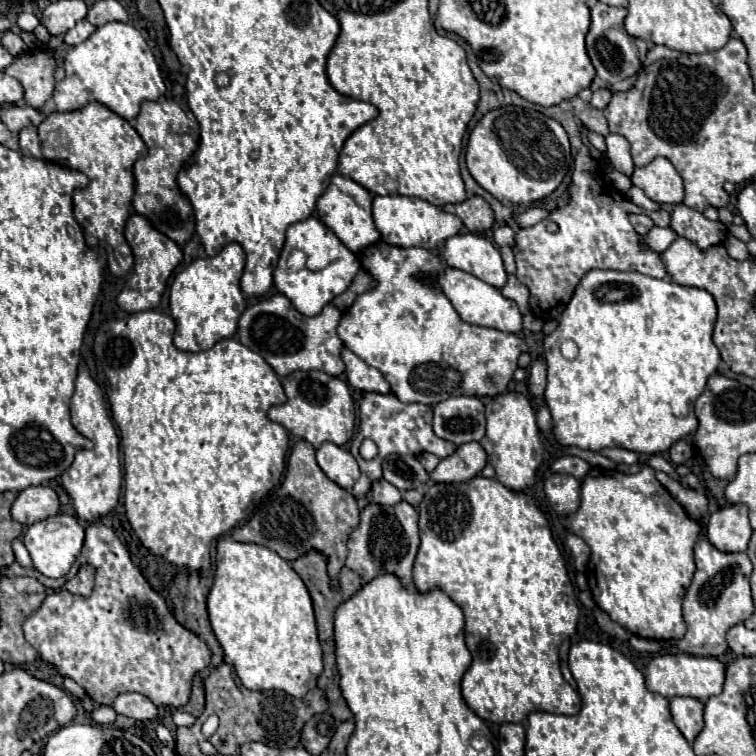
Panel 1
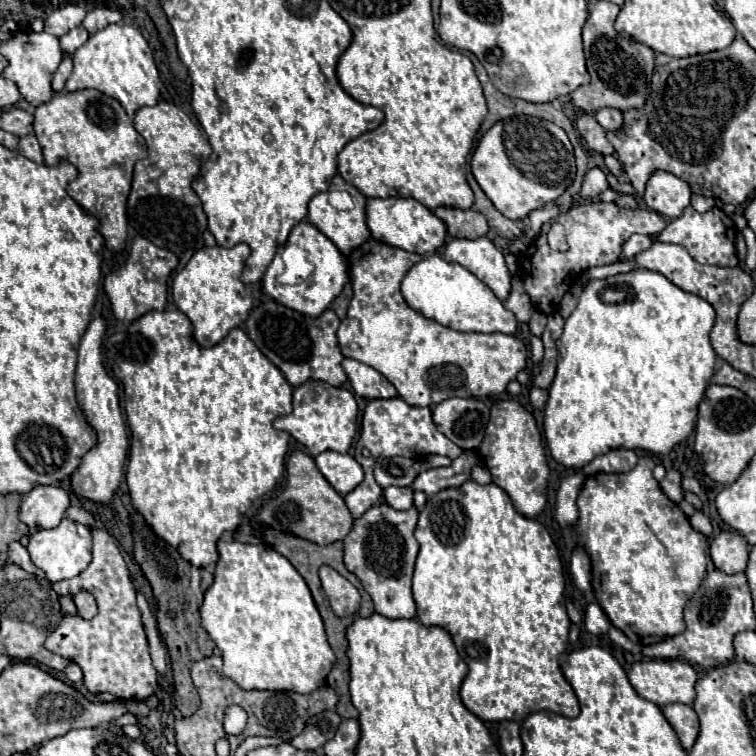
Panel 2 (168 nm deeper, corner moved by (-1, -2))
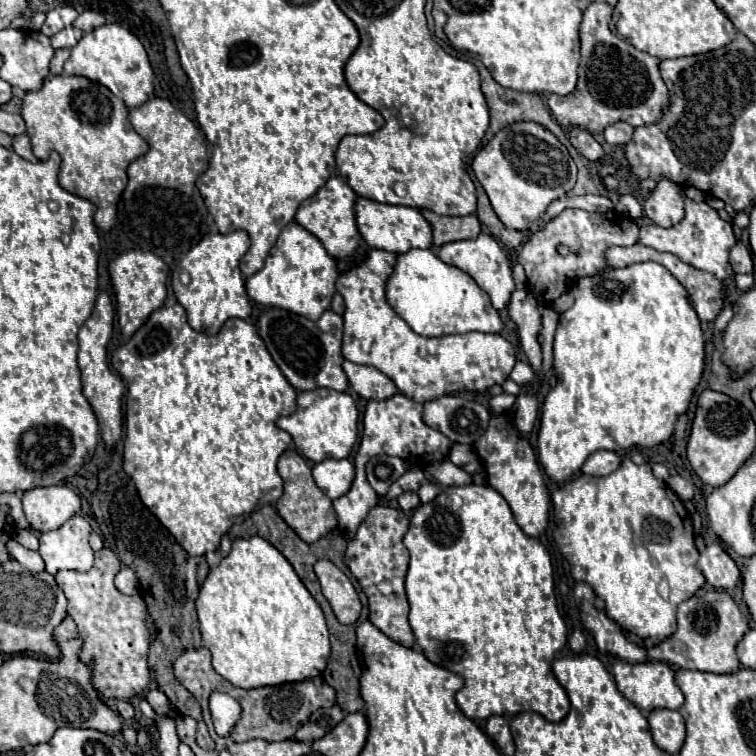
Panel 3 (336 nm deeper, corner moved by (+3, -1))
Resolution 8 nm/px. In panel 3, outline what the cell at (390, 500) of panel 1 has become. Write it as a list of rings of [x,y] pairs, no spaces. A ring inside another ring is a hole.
[[[401,493],[399,497],[397,497],[397,503],[399,503],[399,507],[403,509],[403,511],[413,511],[417,505],[420,504],[420,499],[417,497],[417,493]]]

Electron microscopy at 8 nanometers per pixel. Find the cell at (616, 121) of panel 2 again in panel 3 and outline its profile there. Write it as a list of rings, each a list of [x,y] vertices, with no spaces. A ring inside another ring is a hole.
[[[617,121],[617,123],[611,123],[603,131],[603,137],[611,145],[625,145],[633,137],[633,127],[629,123],[625,123],[625,121]]]

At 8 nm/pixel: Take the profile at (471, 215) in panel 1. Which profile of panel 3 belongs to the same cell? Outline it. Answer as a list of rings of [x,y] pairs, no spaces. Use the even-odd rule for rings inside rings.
[[[423,209],[421,215],[433,227],[433,247],[441,247],[445,243],[461,241],[461,239],[475,239],[481,233],[481,223],[477,215],[447,217],[447,215],[437,215],[433,211],[427,211],[427,209]]]

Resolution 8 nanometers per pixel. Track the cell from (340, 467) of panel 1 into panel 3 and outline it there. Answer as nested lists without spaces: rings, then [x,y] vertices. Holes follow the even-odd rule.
[[[325,459],[313,465],[313,477],[327,497],[337,499],[349,491],[355,479],[355,467],[349,459]]]

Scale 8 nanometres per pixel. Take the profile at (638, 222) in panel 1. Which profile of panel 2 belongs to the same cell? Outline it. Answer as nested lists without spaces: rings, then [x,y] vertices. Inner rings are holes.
[[[691,206],[685,208],[683,216],[679,216],[677,220],[671,220],[663,232],[655,234],[655,236],[641,236],[641,234],[633,234],[627,242],[625,248],[621,252],[621,262],[627,262],[631,256],[647,250],[653,242],[671,242],[671,244],[679,244],[683,246],[693,260],[697,260],[699,264],[715,264],[715,266],[737,266],[737,254],[735,254],[735,236],[737,236],[737,228],[733,224],[733,220],[717,206],[713,206],[707,212],[697,212]]]

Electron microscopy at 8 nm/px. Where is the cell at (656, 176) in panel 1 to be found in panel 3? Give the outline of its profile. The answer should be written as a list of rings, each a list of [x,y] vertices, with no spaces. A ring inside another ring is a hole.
[[[661,179],[657,187],[647,195],[643,211],[653,223],[671,227],[683,219],[683,205],[685,201],[681,187],[671,179]]]

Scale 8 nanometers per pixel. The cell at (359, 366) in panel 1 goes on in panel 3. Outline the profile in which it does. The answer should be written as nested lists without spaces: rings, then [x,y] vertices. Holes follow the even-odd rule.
[[[343,361],[343,371],[347,373],[349,385],[365,399],[389,399],[397,393],[395,383],[369,365],[357,365],[353,361]]]

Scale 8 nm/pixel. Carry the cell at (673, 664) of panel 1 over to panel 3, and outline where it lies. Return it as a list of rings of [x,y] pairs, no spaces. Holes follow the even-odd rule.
[[[617,661],[611,667],[611,673],[615,677],[617,689],[645,713],[649,713],[653,709],[661,709],[661,707],[679,709],[685,701],[679,685],[675,683],[675,669],[671,669],[669,663],[661,663],[661,661],[643,661],[643,663]]]

